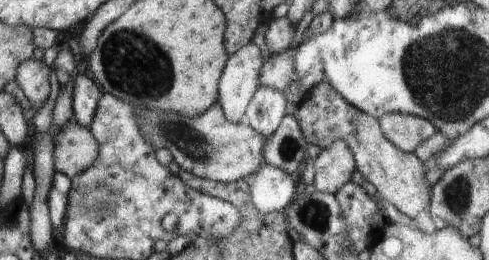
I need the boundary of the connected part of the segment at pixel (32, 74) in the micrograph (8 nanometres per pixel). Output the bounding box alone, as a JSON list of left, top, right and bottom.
[16,59,49,113]

